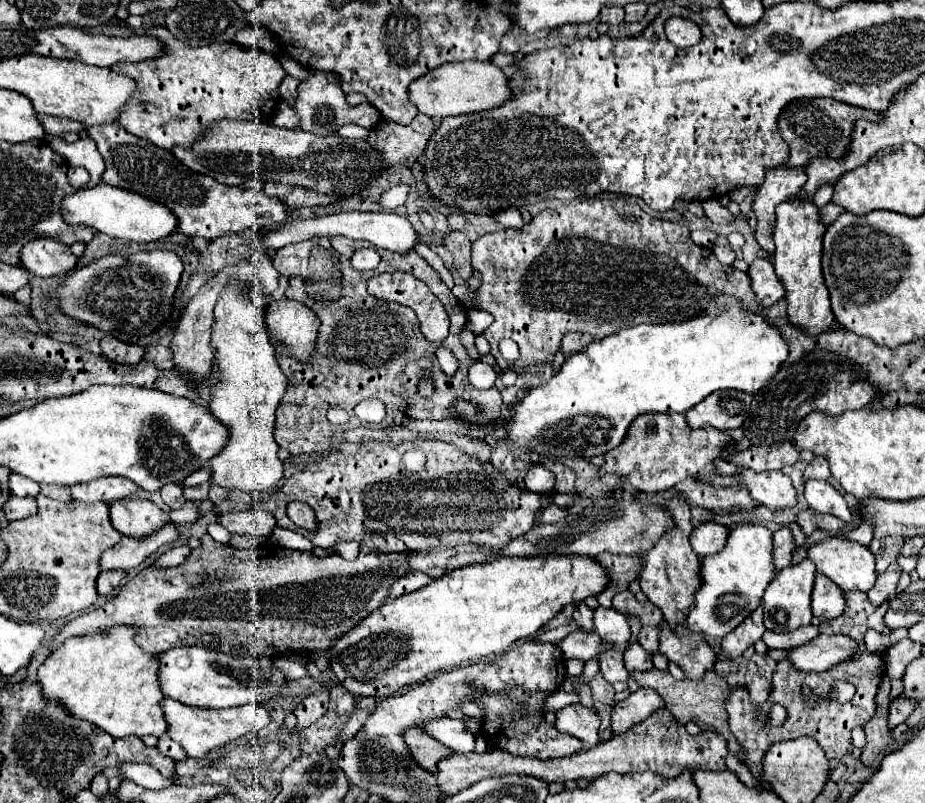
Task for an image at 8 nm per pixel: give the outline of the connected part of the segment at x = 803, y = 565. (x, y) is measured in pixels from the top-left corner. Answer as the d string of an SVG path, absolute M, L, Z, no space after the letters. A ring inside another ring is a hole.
M803 560L795 566L789 566L781 570L775 580L767 586L765 596L763 596L763 618L765 618L765 628L773 632L793 632L801 626L807 626L813 618L811 614L811 590L813 590L813 580L815 580L815 566L811 560Z

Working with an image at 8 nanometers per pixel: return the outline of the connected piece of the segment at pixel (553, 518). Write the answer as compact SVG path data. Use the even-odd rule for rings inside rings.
M549 504L549 506L543 510L541 518L543 518L543 522L559 522L559 520L565 518L565 508L561 508L561 506L557 506L557 504Z

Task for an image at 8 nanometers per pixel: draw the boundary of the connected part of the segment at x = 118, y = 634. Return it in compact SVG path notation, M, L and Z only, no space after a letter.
M111 628L95 636L69 638L37 670L37 684L47 704L61 704L71 716L91 722L103 732L125 736L163 736L167 722L159 700L163 698L157 684L157 660L143 652L133 640L133 628Z

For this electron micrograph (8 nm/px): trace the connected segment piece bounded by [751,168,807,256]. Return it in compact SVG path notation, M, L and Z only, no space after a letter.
M771 168L767 170L765 182L759 186L751 210L757 216L755 238L757 244L773 256L773 228L775 228L775 208L781 202L793 202L799 198L807 174L803 168Z

